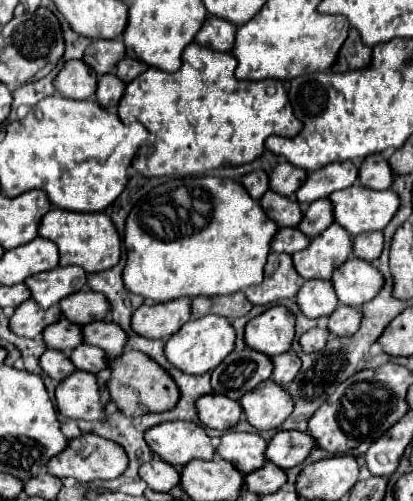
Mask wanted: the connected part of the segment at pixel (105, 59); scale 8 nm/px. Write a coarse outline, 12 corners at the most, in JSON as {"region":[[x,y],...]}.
{"region":[[121,38],[93,40],[85,64],[109,74],[125,56]]}

